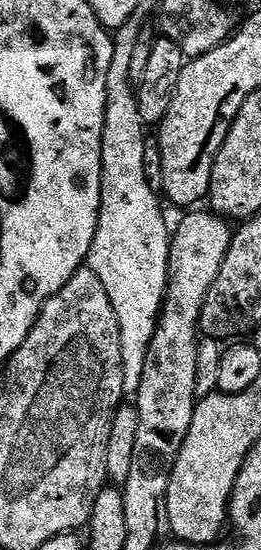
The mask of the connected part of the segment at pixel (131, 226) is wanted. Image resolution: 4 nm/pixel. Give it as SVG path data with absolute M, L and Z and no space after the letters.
M132 22L113 36L115 60L111 64L111 79L107 82L99 225L86 262L86 267L91 268L97 278L101 278L101 286L105 286L109 302L113 302L113 314L117 314L117 326L121 334L123 395L127 398L138 397L141 374L145 374L145 358L159 325L163 300L167 297L173 235L163 217L160 197L157 192L155 197L151 180L147 177L147 136L143 133L145 125L136 89L127 73L139 29L140 25Z

